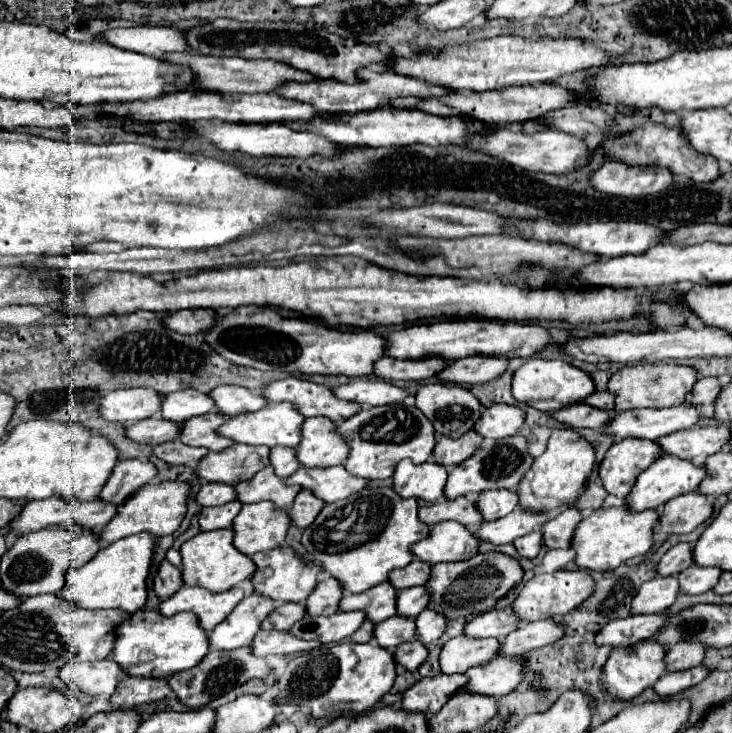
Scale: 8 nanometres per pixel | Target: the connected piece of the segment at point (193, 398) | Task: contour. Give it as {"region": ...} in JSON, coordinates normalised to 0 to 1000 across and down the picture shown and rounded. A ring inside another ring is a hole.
{"region":[[[235,535],[221,548],[221,570],[249,578],[249,573],[257,573],[260,568],[276,568],[292,559],[292,551],[287,551],[287,540],[279,535]]]}

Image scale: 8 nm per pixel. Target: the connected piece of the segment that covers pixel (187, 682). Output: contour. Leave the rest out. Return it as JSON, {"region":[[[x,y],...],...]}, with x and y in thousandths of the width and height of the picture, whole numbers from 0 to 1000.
{"region":[[[325,884],[325,887],[314,887],[314,889],[287,887],[276,898],[276,903],[268,906],[265,911],[232,922],[230,933],[246,960],[251,960],[257,966],[276,966],[284,958],[290,958],[292,952],[301,952],[303,947],[309,947],[311,941],[331,936],[342,925],[361,925],[366,920],[369,920],[369,909],[363,906],[363,900],[361,898],[352,900],[350,895],[342,895],[342,884]]]}

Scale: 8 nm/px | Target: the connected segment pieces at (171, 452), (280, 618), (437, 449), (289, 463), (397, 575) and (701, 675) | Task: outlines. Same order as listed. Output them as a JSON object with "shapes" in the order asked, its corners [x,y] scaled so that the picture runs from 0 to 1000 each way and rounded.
{"shapes":[[[[235,600],[235,603],[224,603],[210,608],[208,617],[213,625],[224,628],[227,633],[251,633],[251,636],[262,636],[268,633],[276,622],[281,622],[281,611],[260,611],[254,606],[249,606],[246,600]]],[[[383,824],[358,846],[358,859],[361,857],[374,857],[374,859],[393,859],[396,851],[407,849],[418,838],[413,824]]],[[[642,587],[637,589],[634,595],[628,595],[626,600],[615,600],[615,598],[607,598],[601,595],[596,608],[593,608],[593,617],[590,617],[590,625],[596,633],[604,633],[604,636],[623,636],[628,633],[631,628],[642,625],[642,619],[650,617],[653,606],[658,603],[658,598]]],[[[369,611],[369,636],[383,652],[391,652],[410,638],[407,628],[402,628],[402,611]]],[[[566,761],[555,775],[544,775],[533,780],[530,791],[541,805],[563,802],[563,799],[577,799],[587,789],[587,769],[577,769],[577,764]]],[[[951,909],[951,911],[921,917],[921,920],[907,920],[907,922],[899,925],[899,930],[891,936],[891,941],[902,952],[915,952],[915,950],[923,950],[923,947],[934,944],[937,939],[959,930],[964,925],[964,920],[967,917],[964,917],[962,909]]]]}

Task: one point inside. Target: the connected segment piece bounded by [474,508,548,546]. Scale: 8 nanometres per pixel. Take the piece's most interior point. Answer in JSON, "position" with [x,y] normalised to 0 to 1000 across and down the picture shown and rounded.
{"position":[689,723]}

